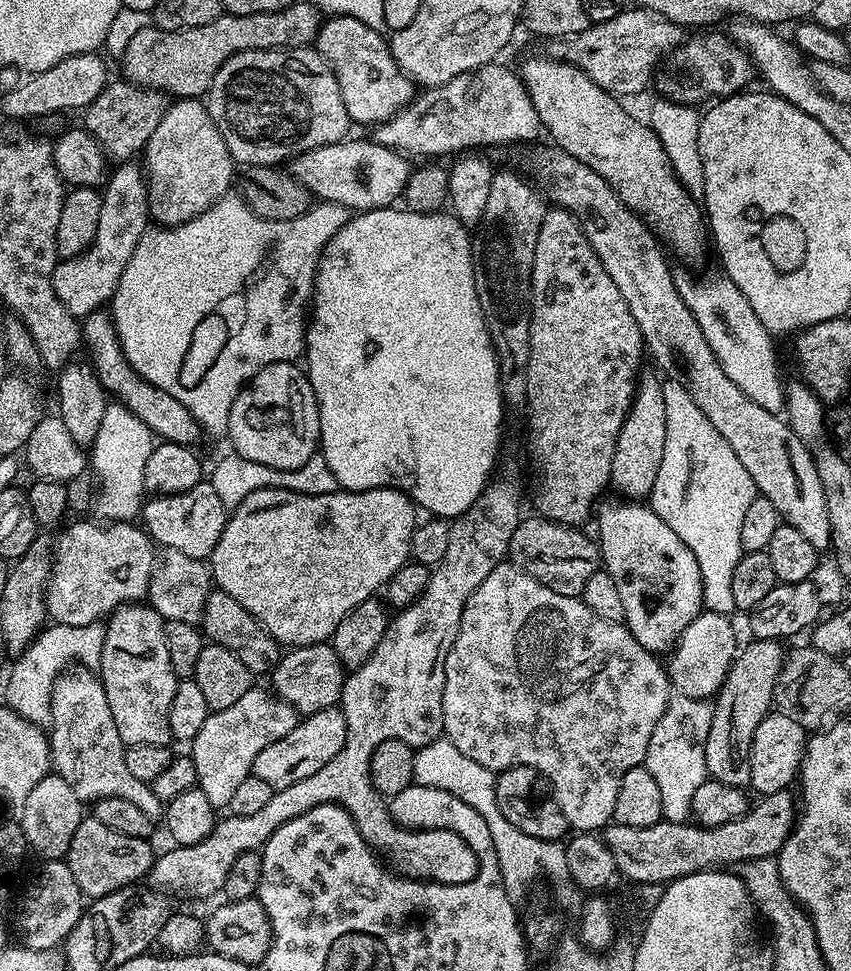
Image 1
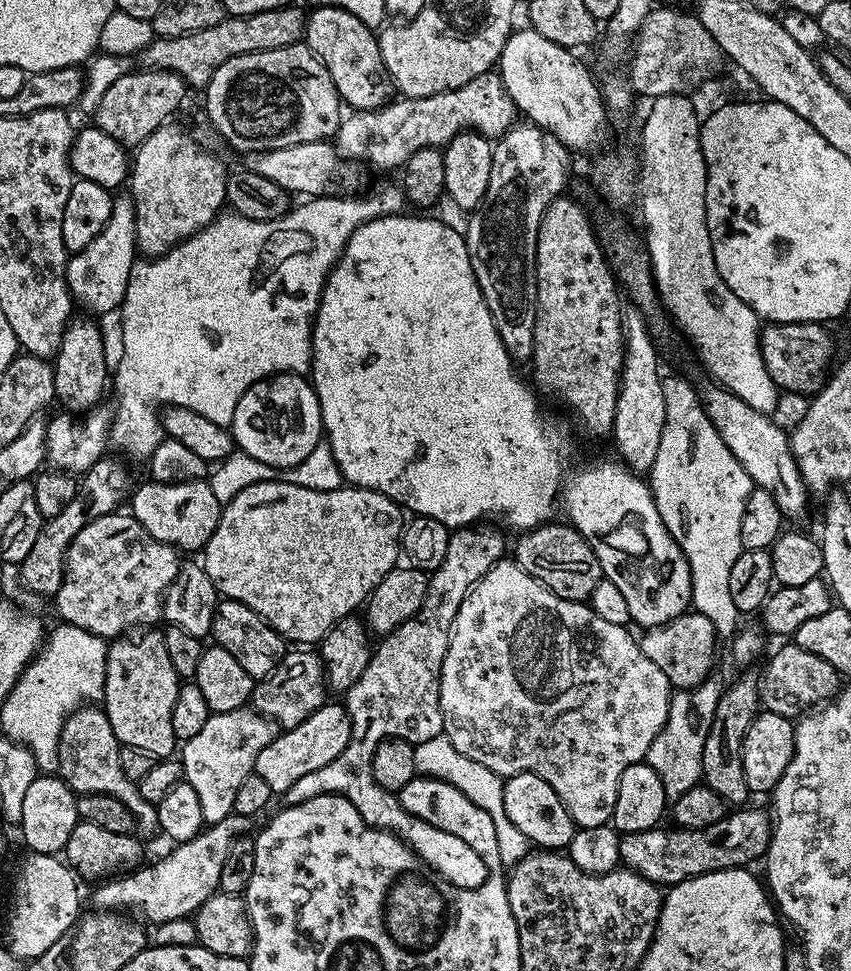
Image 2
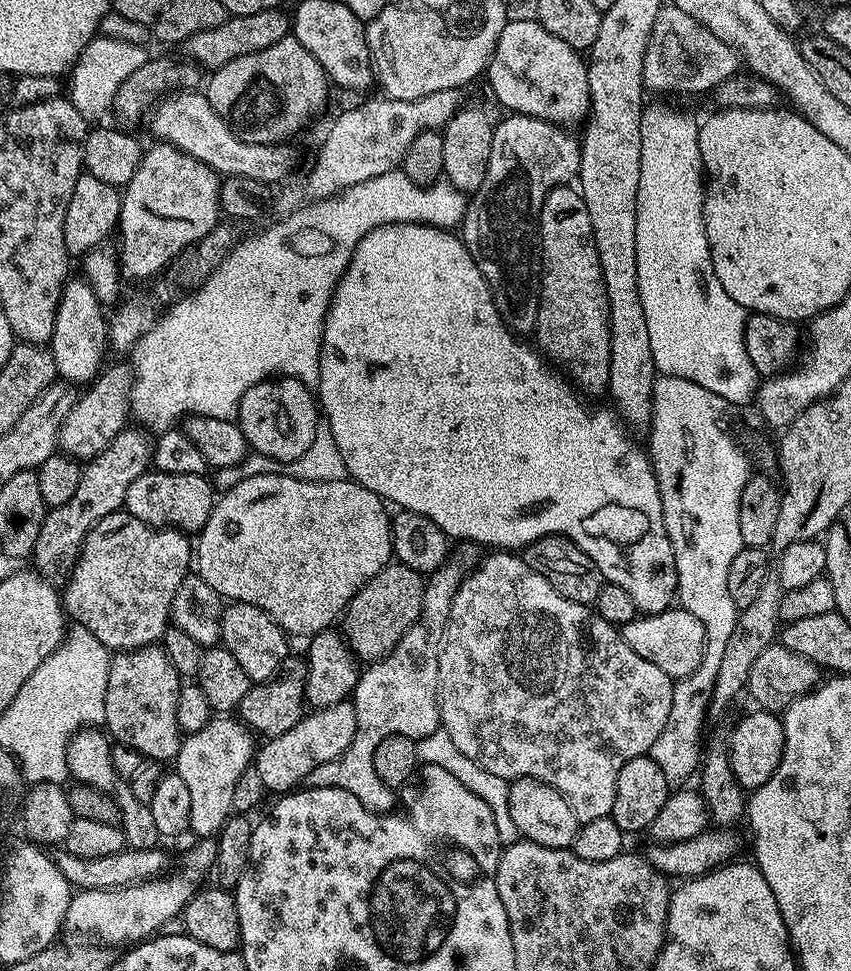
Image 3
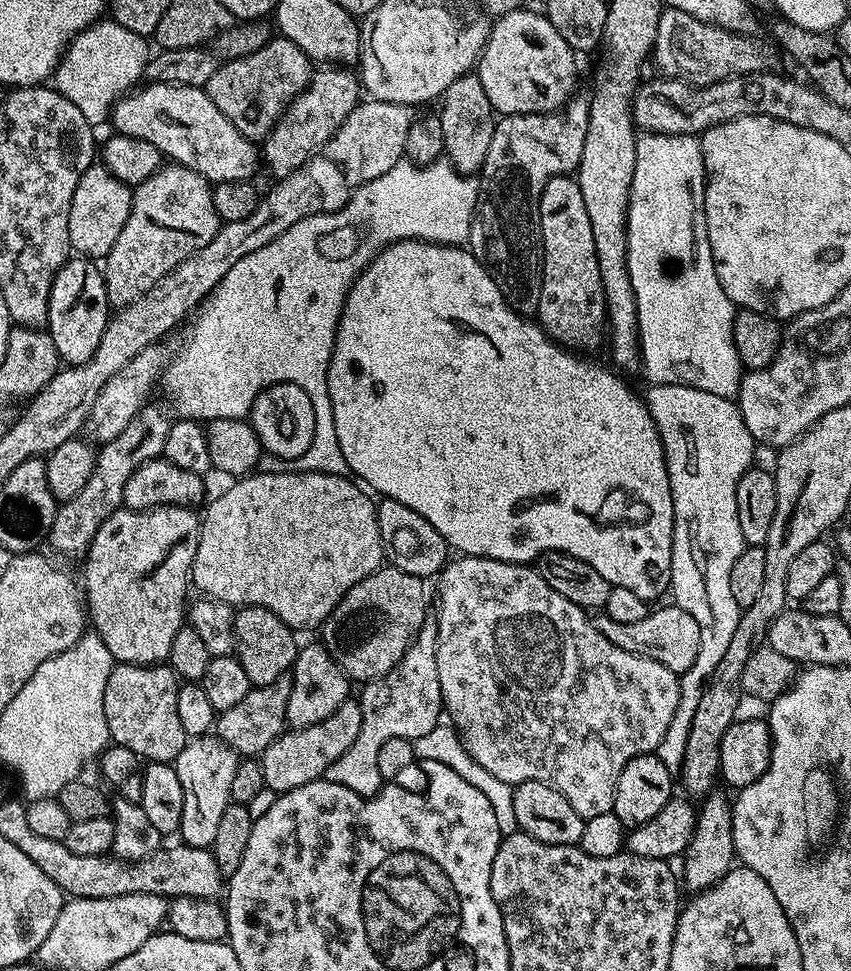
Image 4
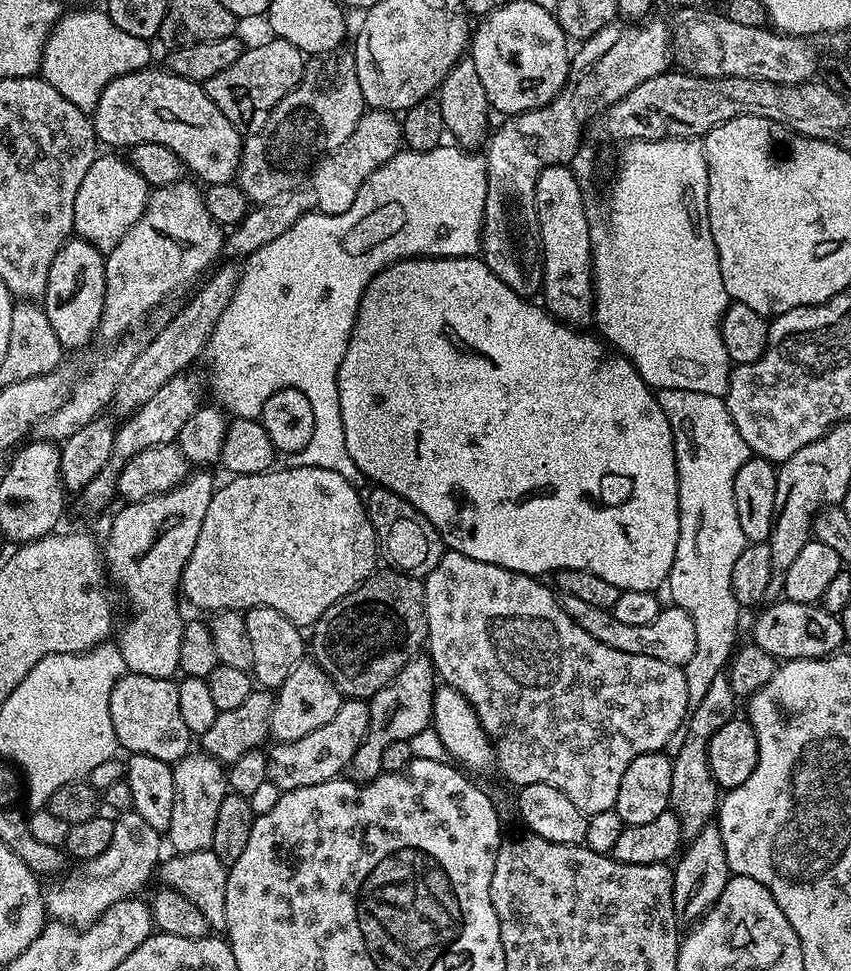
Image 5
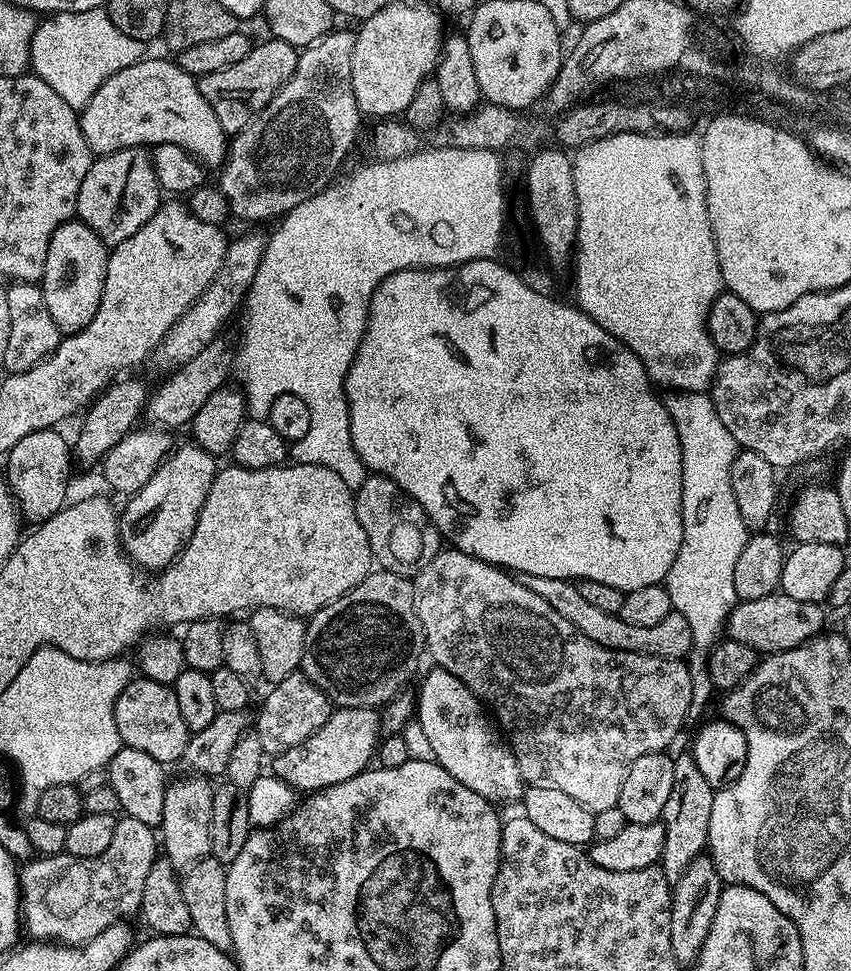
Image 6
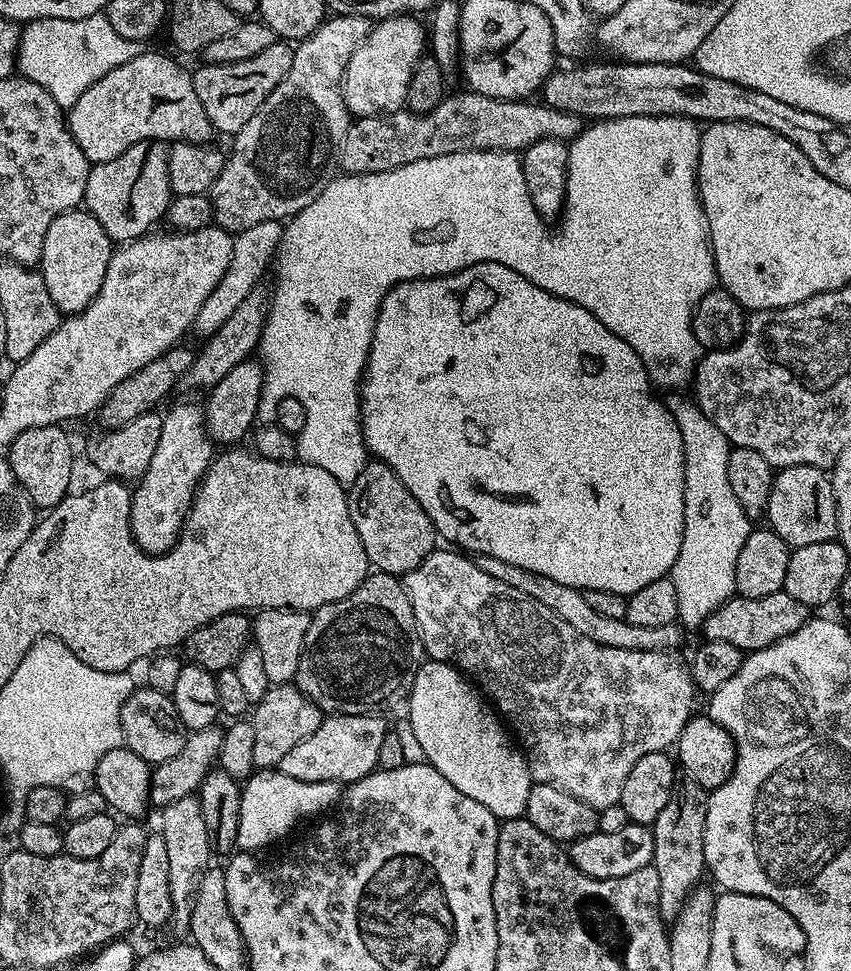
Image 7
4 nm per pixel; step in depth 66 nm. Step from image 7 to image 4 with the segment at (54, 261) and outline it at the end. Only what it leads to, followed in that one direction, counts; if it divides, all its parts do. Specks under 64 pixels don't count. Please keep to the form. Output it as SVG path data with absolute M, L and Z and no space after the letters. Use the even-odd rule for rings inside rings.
M73 255L60 267L50 286L46 331L54 338L61 361L65 365L75 366L94 358L109 319L108 291L101 265L95 259Z

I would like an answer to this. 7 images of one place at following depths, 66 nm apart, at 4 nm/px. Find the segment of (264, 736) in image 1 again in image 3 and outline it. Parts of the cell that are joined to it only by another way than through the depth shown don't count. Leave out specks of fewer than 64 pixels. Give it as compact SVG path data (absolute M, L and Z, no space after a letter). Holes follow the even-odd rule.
M213 718L201 732L189 732L181 739L174 771L190 789L188 826L193 837L215 837L228 817L233 815L234 782L238 782L238 774L253 763L257 748L253 733L236 718Z

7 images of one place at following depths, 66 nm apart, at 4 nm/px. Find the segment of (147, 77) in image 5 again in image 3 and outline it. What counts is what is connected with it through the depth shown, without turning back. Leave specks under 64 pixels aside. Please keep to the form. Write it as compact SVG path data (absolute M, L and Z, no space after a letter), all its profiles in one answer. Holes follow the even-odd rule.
M180 90L169 94L151 109L152 132L157 141L173 144L198 162L202 162L221 177L237 176L238 178L254 178L258 182L272 186L275 180L284 182L293 175L292 167L296 164L296 156L290 149L279 144L255 144L246 142L229 128L210 106L207 95L203 91Z

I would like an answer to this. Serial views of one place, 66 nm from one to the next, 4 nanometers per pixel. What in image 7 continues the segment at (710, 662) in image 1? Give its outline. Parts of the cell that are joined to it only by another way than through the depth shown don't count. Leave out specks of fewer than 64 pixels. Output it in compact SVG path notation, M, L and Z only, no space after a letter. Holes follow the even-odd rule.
M476 556L477 566L486 570L490 578L498 578L498 582L506 582L506 586L514 586L522 594L542 602L553 614L558 614L562 622L574 626L578 634L590 638L590 642L598 642L598 646L614 646L614 650L658 650L659 652L671 652L679 649L683 642L685 629L679 623L666 626L634 626L626 619L606 618L598 614L586 603L583 591L570 586L562 586L562 582L554 582L554 578L546 578L542 574L534 574L530 570L522 570L522 566L510 566L510 562L502 562L502 558L490 558L489 556Z

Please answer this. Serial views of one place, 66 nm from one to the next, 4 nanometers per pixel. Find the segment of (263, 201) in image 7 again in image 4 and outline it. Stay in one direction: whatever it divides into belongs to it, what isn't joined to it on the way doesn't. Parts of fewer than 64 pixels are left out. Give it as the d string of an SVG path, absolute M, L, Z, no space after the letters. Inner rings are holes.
M324 66L313 71L312 80L304 93L292 99L271 132L263 137L263 167L268 167L276 178L288 176L298 170L315 152L324 147L361 100L362 85L355 71L344 66Z

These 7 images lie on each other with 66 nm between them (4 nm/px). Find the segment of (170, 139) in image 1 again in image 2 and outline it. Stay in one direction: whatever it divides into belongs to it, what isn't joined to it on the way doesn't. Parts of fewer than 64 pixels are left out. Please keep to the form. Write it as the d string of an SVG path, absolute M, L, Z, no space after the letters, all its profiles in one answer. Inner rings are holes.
M169 122L154 130L154 134L150 134L150 138L146 138L135 149L130 164L130 195L136 203L136 246L148 258L162 256L175 244L190 239L195 232L200 232L221 215L226 204L224 195L228 172L223 162L214 153L207 152L186 129L179 128L175 123Z

